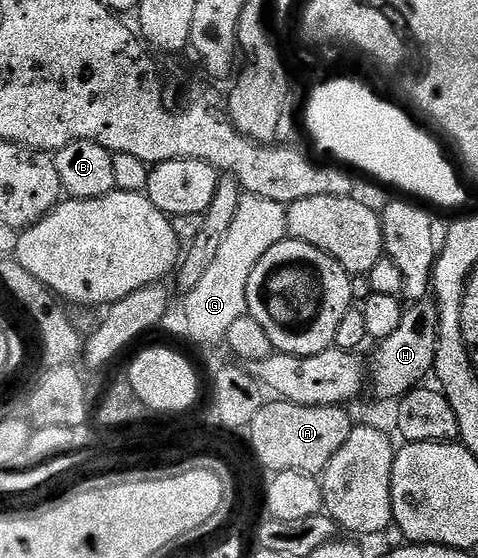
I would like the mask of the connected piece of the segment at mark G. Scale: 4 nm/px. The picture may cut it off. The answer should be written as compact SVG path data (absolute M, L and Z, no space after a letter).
M244 192L237 216L229 225L223 242L201 282L183 299L183 315L190 337L203 345L222 344L229 328L247 312L249 276L257 261L285 238L288 238L287 207L268 198Z

